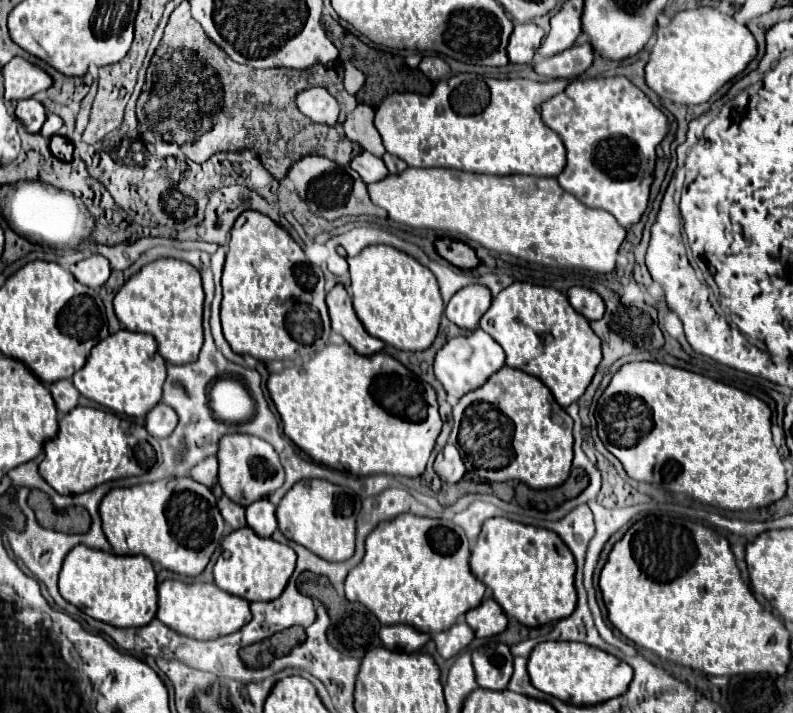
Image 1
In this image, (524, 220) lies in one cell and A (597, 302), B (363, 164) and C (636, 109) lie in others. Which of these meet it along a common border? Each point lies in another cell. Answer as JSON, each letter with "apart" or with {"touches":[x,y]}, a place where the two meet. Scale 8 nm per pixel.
{"A":"apart","B":{"touches":[378,180]},"C":{"touches":[588,205]}}

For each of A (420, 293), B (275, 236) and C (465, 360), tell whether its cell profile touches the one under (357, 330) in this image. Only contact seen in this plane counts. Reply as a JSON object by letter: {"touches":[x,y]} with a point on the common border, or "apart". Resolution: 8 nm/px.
{"A":{"touches":[361,321]},"B":{"touches":[328,312]},"C":"apart"}

